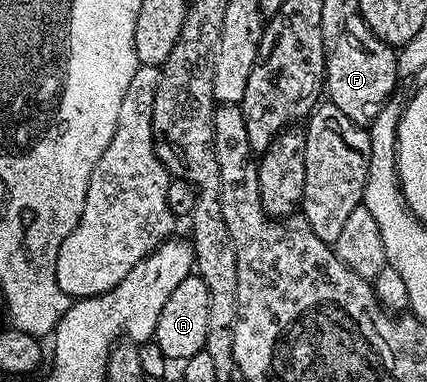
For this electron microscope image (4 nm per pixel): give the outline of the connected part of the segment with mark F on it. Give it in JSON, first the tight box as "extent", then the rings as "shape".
{"extent":[325,17,397,124],"shape":[[[361,17],[347,20],[340,36],[332,39],[325,59],[325,90],[331,105],[350,120],[368,124],[379,116],[382,108],[390,105],[392,98],[389,97],[397,81],[397,50],[379,40]]]}

